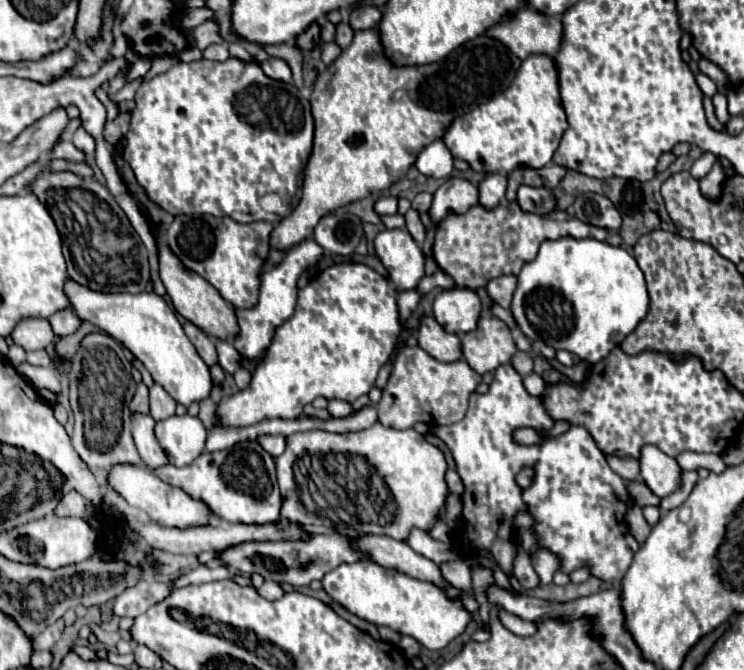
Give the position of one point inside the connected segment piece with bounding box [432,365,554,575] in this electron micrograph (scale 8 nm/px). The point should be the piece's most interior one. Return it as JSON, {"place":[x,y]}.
{"place":[487,458]}

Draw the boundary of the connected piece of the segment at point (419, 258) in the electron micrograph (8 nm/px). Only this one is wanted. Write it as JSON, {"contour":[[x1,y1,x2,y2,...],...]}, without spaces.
{"contour":[[384,229,376,235,374,245,396,289,416,289,418,281,424,277,424,253,412,235,404,229]]}

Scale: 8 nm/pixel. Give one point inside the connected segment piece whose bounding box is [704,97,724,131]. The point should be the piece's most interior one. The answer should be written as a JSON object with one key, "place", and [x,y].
{"place":[714,123]}

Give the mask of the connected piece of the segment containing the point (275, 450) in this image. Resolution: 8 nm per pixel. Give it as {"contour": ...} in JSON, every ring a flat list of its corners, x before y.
{"contour":[[264,435,258,439,258,443,274,457,282,455,286,449,286,437,284,435]]}

